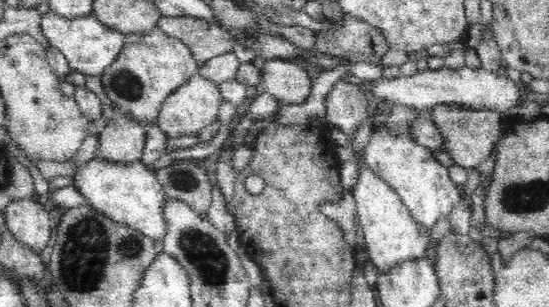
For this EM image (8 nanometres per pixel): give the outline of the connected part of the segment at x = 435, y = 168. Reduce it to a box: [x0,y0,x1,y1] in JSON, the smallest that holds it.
[365,121,460,228]

